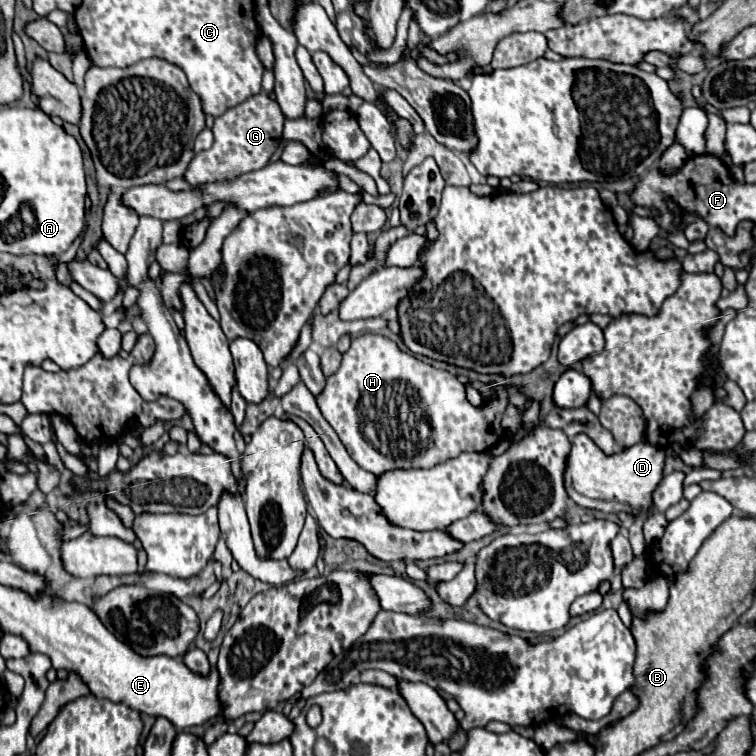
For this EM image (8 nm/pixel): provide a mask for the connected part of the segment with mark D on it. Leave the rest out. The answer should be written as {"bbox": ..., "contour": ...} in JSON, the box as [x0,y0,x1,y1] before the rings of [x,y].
{"bbox":[566,434,664,556],"contour":[[[578,434],[572,438],[572,450],[566,466],[566,490],[568,496],[584,506],[594,508],[606,514],[626,512],[632,518],[630,524],[630,544],[634,556],[640,556],[646,550],[646,542],[642,536],[642,524],[652,514],[652,494],[660,480],[664,478],[664,450],[656,448],[648,442],[638,442],[630,448],[624,448],[612,456],[604,454],[588,436]]]}

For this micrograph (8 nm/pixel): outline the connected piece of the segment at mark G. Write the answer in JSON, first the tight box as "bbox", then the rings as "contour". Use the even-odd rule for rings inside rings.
{"bbox":[184,92,284,186],"contour":[[[266,92],[250,96],[248,100],[230,108],[228,112],[224,112],[214,120],[212,126],[214,144],[210,150],[194,154],[192,164],[188,164],[188,172],[184,172],[184,180],[196,186],[202,182],[236,178],[240,174],[264,168],[280,144],[282,124],[284,124],[284,114],[280,112],[276,100],[270,100]]]}

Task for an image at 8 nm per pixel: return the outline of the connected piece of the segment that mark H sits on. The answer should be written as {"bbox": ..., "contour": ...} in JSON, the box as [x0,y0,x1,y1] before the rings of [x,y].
{"bbox":[316,334,514,476],"contour":[[[364,334],[354,338],[348,352],[342,354],[340,368],[326,376],[326,386],[316,396],[316,404],[352,460],[378,476],[394,468],[432,468],[462,452],[490,450],[504,436],[500,418],[508,406],[508,396],[514,392],[514,388],[504,388],[498,400],[488,402],[484,408],[474,408],[466,400],[464,384],[454,374],[416,360],[410,352],[402,352],[392,340],[380,334]]]}

